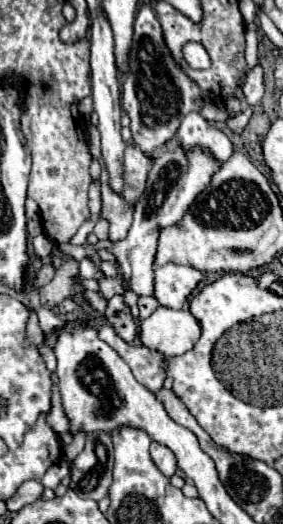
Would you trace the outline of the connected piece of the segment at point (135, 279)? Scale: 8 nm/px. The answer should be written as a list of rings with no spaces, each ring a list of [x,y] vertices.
[[[169,145],[159,157],[153,159],[153,167],[149,171],[145,193],[135,203],[133,225],[129,229],[127,239],[117,241],[117,243],[105,239],[105,241],[98,241],[94,246],[88,246],[86,243],[79,246],[64,243],[57,244],[57,247],[76,261],[80,262],[84,258],[90,258],[96,264],[100,263],[98,251],[100,249],[109,249],[109,251],[115,253],[125,279],[131,283],[131,289],[139,297],[153,295],[153,275],[155,275],[153,261],[155,261],[155,253],[157,253],[159,231],[163,227],[177,225],[183,219],[185,211],[191,207],[195,197],[211,183],[211,177],[219,167],[221,167],[221,161],[213,159],[213,155],[207,149],[195,147],[195,149],[187,151],[187,149],[183,149],[179,145]]]

